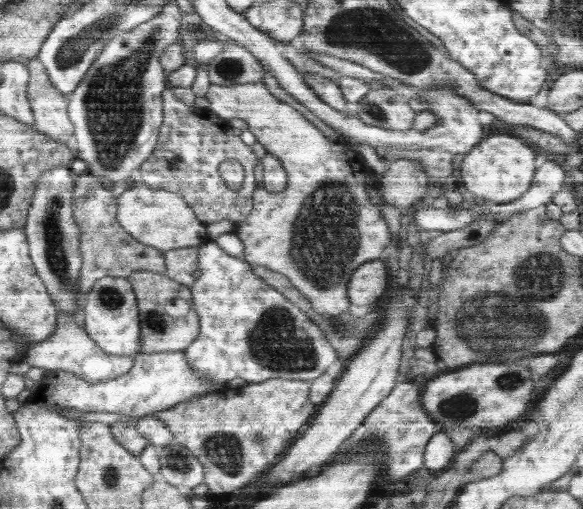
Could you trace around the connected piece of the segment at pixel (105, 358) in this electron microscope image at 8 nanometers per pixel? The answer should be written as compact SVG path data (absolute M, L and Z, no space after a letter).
M66 312L58 313L56 331L48 339L32 343L25 350L22 359L29 363L31 367L71 371L90 383L100 383L101 381L119 378L133 367L133 356L106 353L101 346L96 345L95 341L88 337L83 327L76 324L73 316L69 316Z

